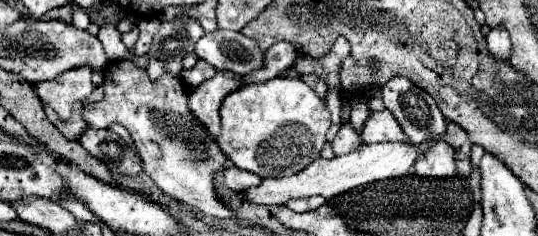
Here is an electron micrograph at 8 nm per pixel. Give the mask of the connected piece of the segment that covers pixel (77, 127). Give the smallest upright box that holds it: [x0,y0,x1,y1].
[44,103,86,141]

